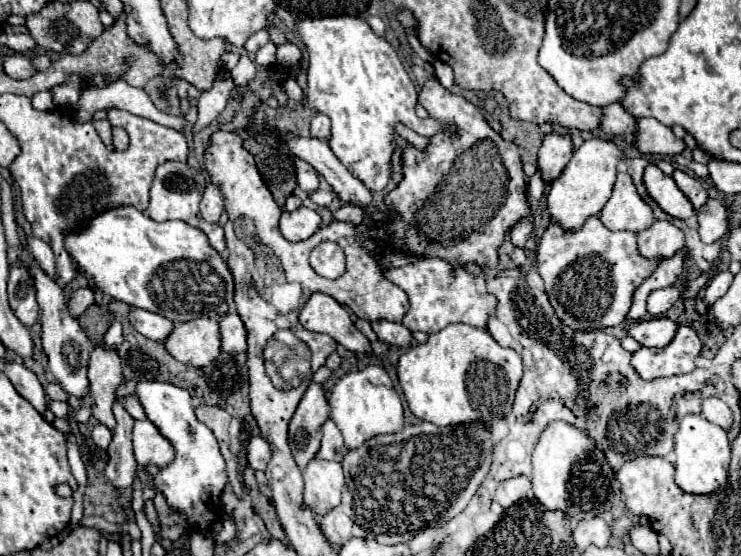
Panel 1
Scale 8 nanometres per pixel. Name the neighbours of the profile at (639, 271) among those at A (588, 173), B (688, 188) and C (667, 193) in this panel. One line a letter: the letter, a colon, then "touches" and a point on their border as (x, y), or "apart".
A: touches (574, 230)
B: apart
C: apart

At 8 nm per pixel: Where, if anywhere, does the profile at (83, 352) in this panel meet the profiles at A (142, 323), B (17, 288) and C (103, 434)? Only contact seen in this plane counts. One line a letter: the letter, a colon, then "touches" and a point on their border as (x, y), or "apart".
A: apart
B: touches (34, 287)
C: apart

